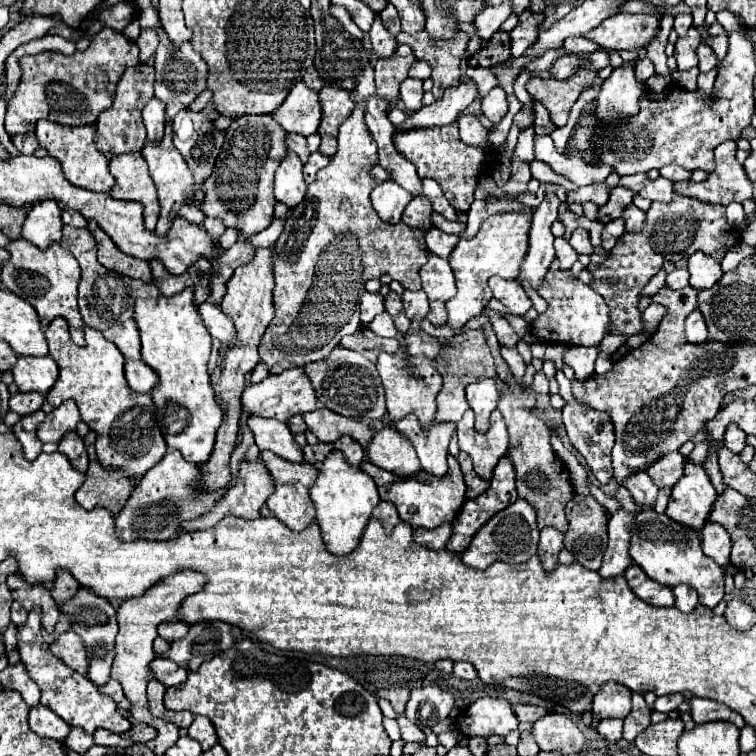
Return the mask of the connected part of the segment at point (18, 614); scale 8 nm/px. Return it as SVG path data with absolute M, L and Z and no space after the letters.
M13 602L13 606L11 606L11 622L21 626L21 624L25 624L25 620L27 620L27 610L19 602Z

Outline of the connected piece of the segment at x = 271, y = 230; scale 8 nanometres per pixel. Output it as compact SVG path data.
M273 220L273 224L265 230L265 232L259 232L255 236L251 236L251 244L253 246L259 246L259 248L269 248L275 244L275 240L279 238L279 234L283 232L283 222L285 220Z

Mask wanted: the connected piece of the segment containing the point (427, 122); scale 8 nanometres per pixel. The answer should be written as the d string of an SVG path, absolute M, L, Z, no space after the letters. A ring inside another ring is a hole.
M473 80L461 82L459 86L447 88L443 98L433 102L431 106L423 106L417 114L409 116L399 130L409 130L409 128L423 128L423 126L443 126L451 124L457 120L457 116L473 104L473 100L479 96L479 88Z

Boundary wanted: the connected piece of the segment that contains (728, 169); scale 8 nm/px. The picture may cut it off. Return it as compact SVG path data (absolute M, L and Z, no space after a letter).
M723 142L717 146L715 172L711 172L705 182L677 182L673 184L675 192L721 206L753 198L753 184L745 176L743 166L735 160L735 152L735 142Z

